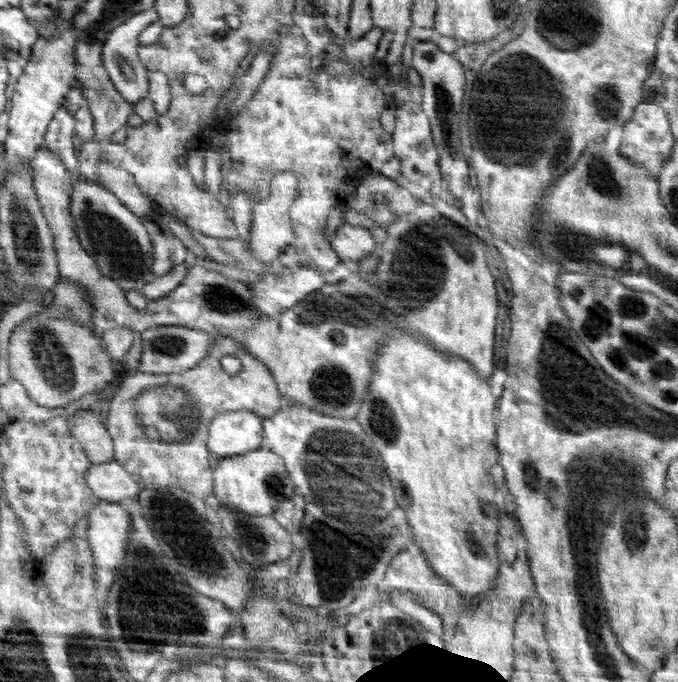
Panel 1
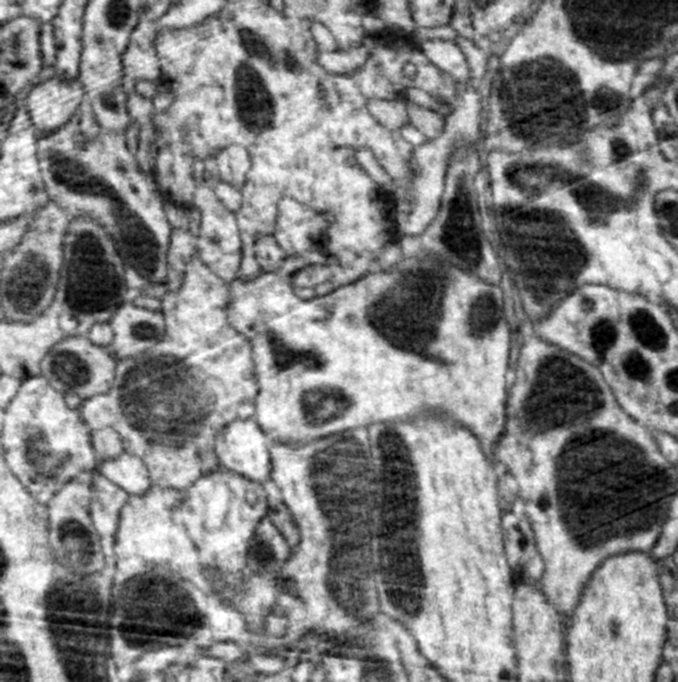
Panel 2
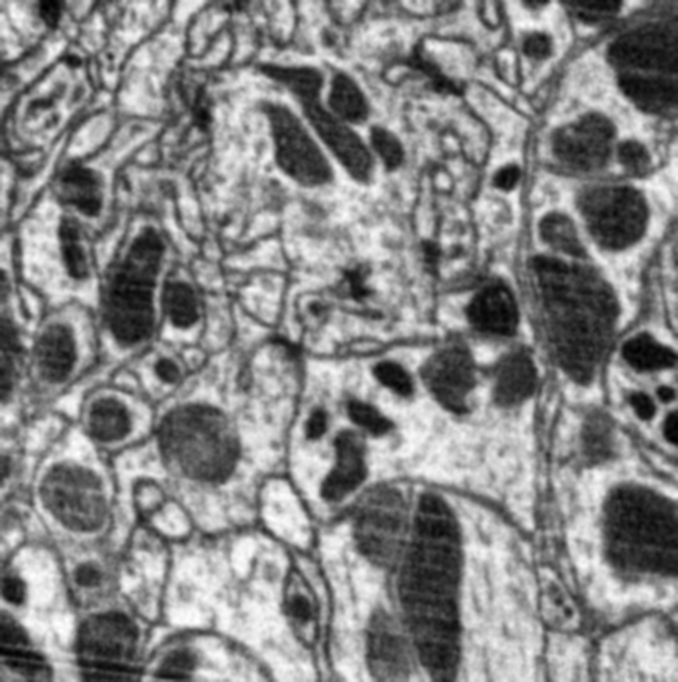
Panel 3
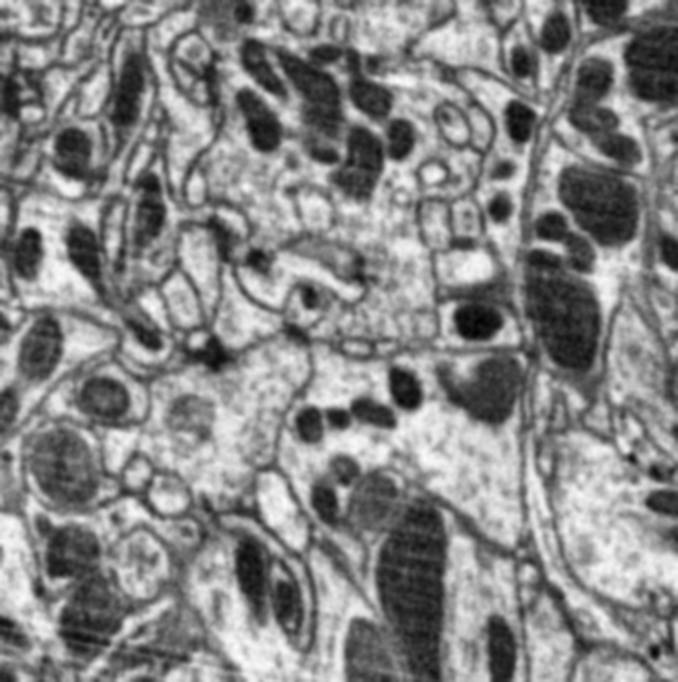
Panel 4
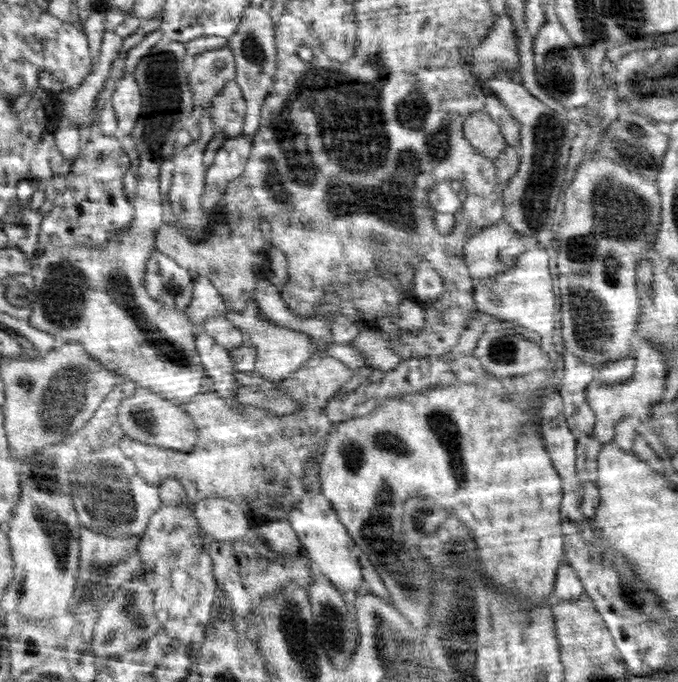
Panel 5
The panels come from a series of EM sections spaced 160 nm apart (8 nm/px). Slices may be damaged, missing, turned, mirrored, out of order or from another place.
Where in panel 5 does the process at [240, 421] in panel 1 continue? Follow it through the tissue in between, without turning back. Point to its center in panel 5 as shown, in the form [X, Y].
[324, 538]

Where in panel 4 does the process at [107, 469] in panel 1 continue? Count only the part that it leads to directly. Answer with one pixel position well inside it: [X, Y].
[169, 495]

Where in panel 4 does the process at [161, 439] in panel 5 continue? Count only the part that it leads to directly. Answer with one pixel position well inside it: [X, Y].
[112, 397]

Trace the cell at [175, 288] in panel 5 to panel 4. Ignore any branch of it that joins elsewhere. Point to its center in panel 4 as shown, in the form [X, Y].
[148, 297]

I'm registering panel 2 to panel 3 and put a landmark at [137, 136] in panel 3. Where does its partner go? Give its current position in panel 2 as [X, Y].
[97, 91]

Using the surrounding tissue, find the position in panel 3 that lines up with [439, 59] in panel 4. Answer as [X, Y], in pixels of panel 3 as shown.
[431, 70]

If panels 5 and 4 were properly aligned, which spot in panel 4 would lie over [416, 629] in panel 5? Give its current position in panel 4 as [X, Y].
[377, 612]

